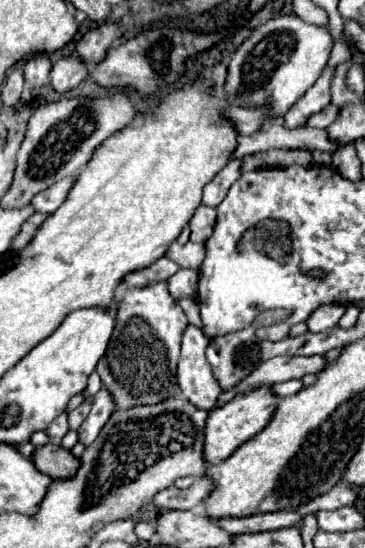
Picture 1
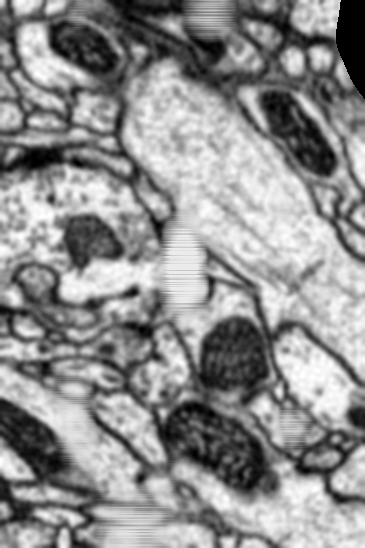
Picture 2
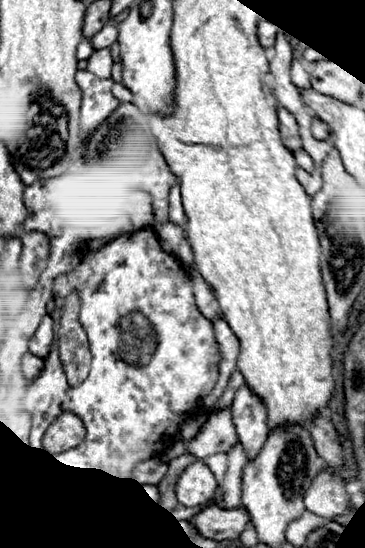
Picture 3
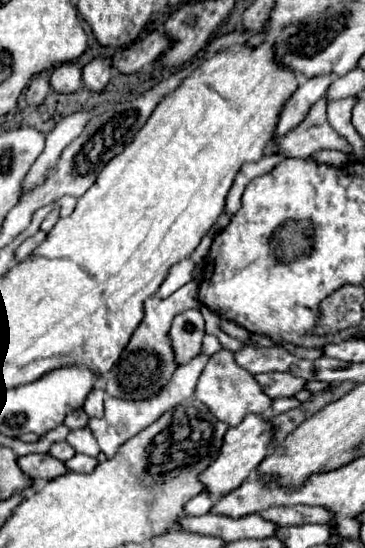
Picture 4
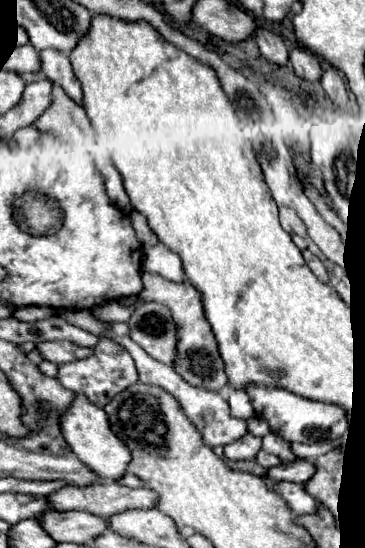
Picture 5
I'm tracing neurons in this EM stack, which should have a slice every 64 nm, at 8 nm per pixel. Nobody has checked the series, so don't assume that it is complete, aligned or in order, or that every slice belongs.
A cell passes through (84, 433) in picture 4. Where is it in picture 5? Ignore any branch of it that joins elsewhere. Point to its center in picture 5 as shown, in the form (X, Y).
(244, 450)

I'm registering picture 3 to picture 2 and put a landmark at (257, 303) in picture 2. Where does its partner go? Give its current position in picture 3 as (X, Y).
(170, 159)

